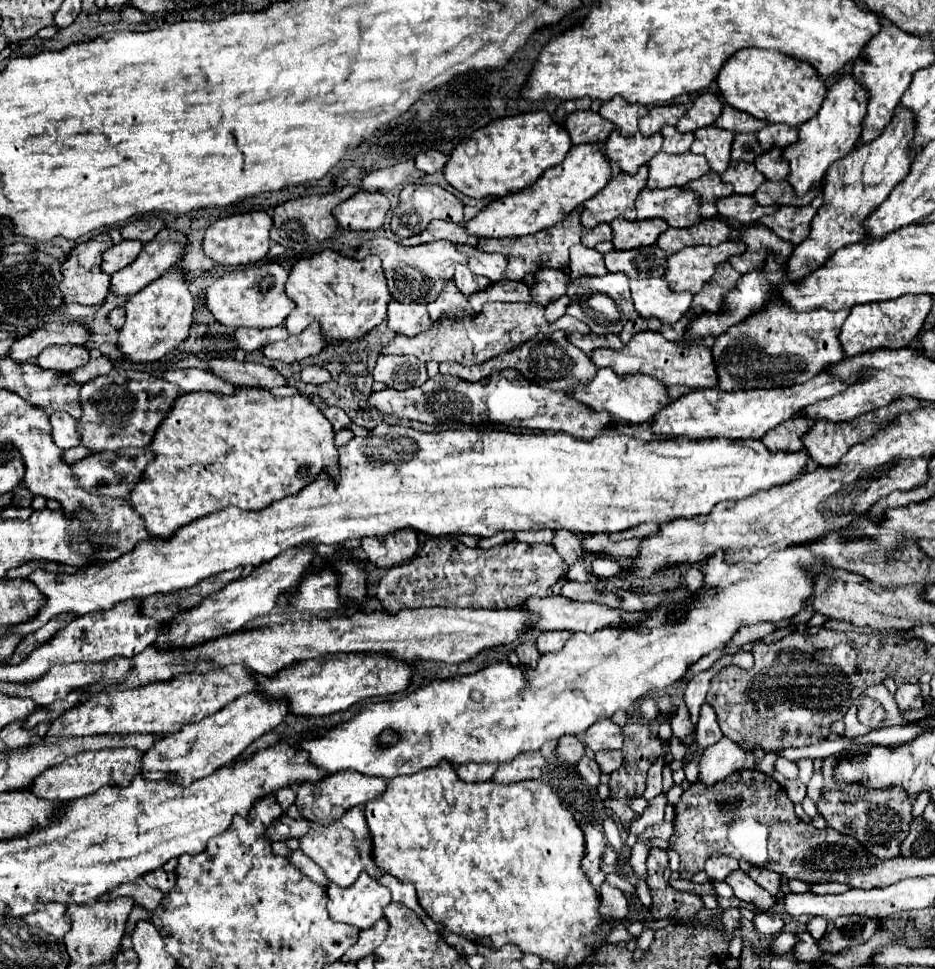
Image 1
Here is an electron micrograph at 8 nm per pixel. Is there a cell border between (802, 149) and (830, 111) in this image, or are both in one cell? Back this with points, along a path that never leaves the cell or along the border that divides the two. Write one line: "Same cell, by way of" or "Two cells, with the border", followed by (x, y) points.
Same cell, by way of (827, 140)

